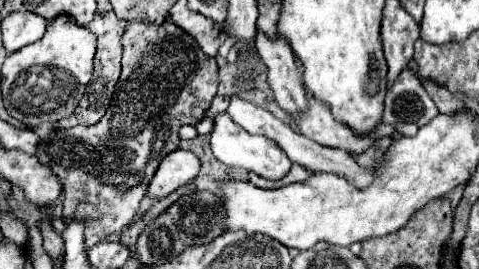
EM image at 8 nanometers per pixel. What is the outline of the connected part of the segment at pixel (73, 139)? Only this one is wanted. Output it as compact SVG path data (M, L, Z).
M145 20L127 22L125 34L123 34L123 62L121 64L123 64L121 78L115 84L115 96L111 100L111 106L107 108L107 114L95 126L89 126L89 128L75 126L75 128L69 128L69 130L55 130L47 140L41 140L39 142L39 148L35 152L35 156L39 158L39 162L43 166L51 168L53 174L57 174L59 180L63 182L63 196L65 196L65 202L63 202L63 220L57 222L59 228L55 224L55 232L61 236L63 230L67 228L67 224L71 220L83 220L83 224L85 224L85 250L89 250L91 246L103 242L107 236L111 236L115 232L121 232L121 228L125 228L133 220L133 216L135 216L135 212L139 208L139 202L141 202L141 198L147 192L147 184L151 182L151 176L155 174L155 168L159 166L159 160L163 160L163 156L167 156L169 152L173 152L173 150L179 148L179 142L181 142L179 128L183 124L197 124L197 122L203 120L203 116L205 116L205 112L207 112L207 108L209 108L209 104L211 104L211 100L213 100L213 96L217 92L217 84L219 84L215 58L209 58L207 54L203 54L201 48L199 48L199 44L187 32L183 32L177 24L173 24L169 20L165 20L163 24L151 24L151 22L145 22Z

